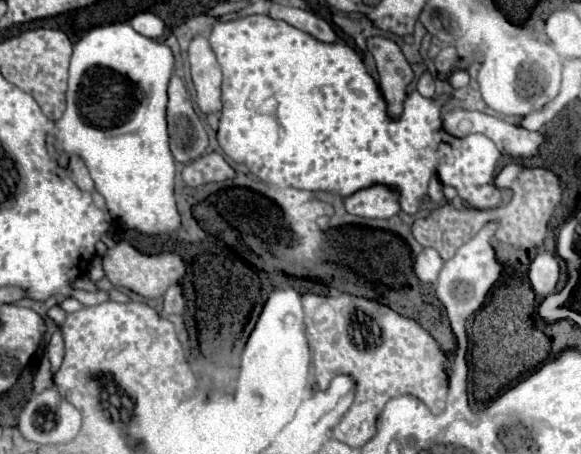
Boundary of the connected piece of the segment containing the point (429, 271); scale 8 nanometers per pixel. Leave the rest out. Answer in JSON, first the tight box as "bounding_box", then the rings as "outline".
{"bounding_box":[415,248,443,282],"outline":[[[423,248],[423,252],[417,256],[415,260],[415,274],[419,276],[421,282],[435,282],[437,274],[441,272],[443,266],[443,258],[437,254],[437,250],[433,248]]]}

